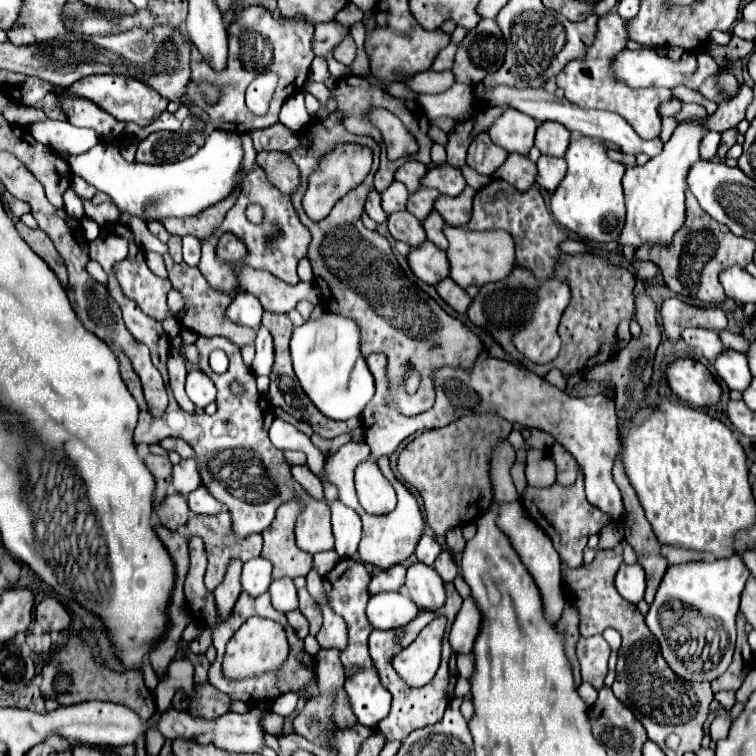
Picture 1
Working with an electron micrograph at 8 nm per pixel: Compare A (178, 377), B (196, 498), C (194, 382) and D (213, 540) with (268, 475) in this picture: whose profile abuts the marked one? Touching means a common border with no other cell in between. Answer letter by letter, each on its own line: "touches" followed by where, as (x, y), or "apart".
A: touches (181, 407)
B: touches (213, 496)
C: touches (215, 388)
D: touches (232, 528)

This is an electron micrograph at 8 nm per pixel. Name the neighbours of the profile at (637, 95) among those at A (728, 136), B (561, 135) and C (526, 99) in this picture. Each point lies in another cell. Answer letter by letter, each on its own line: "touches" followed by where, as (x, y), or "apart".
A: apart
B: apart
C: touches (612, 112)

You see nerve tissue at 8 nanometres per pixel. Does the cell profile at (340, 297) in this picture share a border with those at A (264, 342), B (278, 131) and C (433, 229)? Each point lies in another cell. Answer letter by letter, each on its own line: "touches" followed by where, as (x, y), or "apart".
A: apart
B: touches (300, 144)
C: apart

